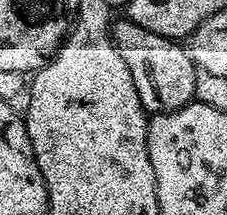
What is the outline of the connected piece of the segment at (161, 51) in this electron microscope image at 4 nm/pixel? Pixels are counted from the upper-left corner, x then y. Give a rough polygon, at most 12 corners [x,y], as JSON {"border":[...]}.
{"border":[[132,23],[110,26],[147,114],[194,100],[187,46]]}

